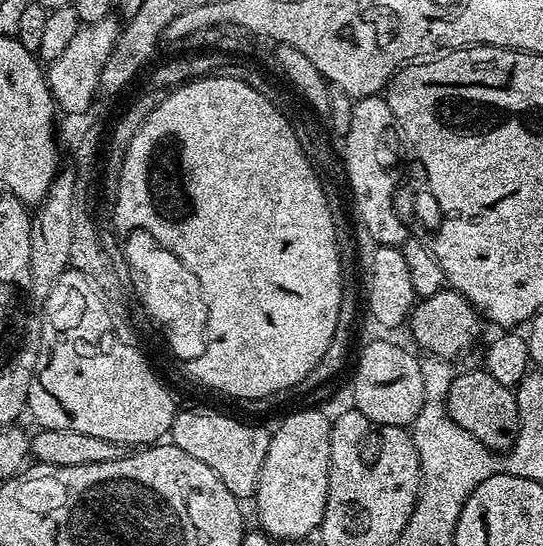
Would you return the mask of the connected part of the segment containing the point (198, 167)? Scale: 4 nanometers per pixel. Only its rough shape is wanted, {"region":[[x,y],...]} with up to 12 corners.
{"region":[[203,76],[130,138],[112,220],[185,263],[198,383],[287,393],[338,326],[292,124]]}

